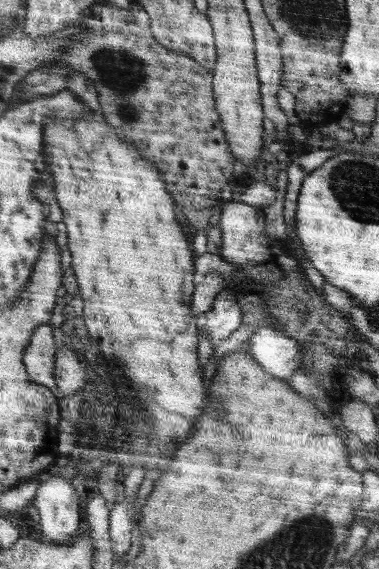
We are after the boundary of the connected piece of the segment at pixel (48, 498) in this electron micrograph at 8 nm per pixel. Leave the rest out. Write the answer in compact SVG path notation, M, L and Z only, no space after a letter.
M53 476L44 483L39 482L34 497L34 506L37 507L40 514L40 528L43 531L44 541L59 545L80 530L79 526L80 523L84 522L84 517L81 513L81 507L79 507L79 497L71 485L71 480Z

